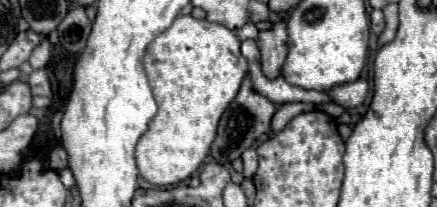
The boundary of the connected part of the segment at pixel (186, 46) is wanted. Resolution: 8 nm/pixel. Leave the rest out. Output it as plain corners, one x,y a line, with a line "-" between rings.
178,16
174,24
152,40
144,54
144,68
158,102
158,114
150,122
146,134
136,146
136,162
142,178
154,186
174,186
190,178
206,160
222,112
236,98
242,78
248,70
246,58
240,54
240,40
222,24
196,20
192,16

